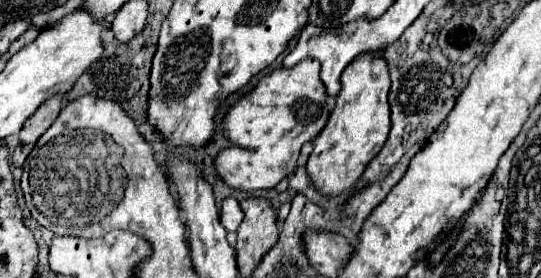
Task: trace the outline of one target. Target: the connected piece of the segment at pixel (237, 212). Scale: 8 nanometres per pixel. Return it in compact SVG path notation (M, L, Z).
M226 198L224 202L222 202L222 210L220 210L220 222L224 224L224 228L228 230L228 232L236 232L236 228L240 226L240 222L242 222L242 210L240 210L240 204L238 204L238 200L236 198Z

